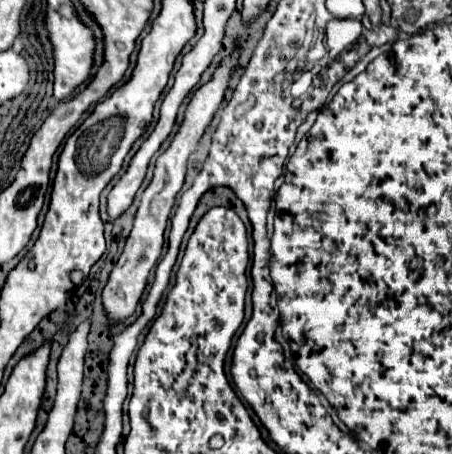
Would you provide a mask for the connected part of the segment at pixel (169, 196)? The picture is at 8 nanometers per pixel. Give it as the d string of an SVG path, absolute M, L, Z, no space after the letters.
M233 53L231 57L223 59L221 67L215 71L213 79L199 87L191 99L191 103L187 105L187 111L185 111L185 119L183 119L183 125L179 129L179 133L175 135L175 139L171 141L169 149L159 155L157 163L155 163L155 173L153 173L153 181L149 183L149 187L145 189L143 197L141 197L141 205L139 205L139 211L135 215L135 225L133 225L133 231L125 243L125 249L119 257L119 261L115 263L113 271L111 271L111 277L103 289L103 305L105 305L105 311L109 315L109 321L111 323L119 323L123 319L127 319L129 315L133 315L139 299L141 299L141 293L147 285L147 277L149 277L149 271L155 267L159 255L161 255L161 249L163 249L163 233L165 233L165 227L167 227L167 219L169 219L169 213L171 213L171 207L175 203L175 197L185 181L185 171L187 171L187 159L189 155L193 153L193 149L197 147L205 127L211 123L213 119L213 113L219 109L223 97L225 97L225 89L227 89L227 83L231 79L231 73L233 69L237 67L237 59L239 55Z

